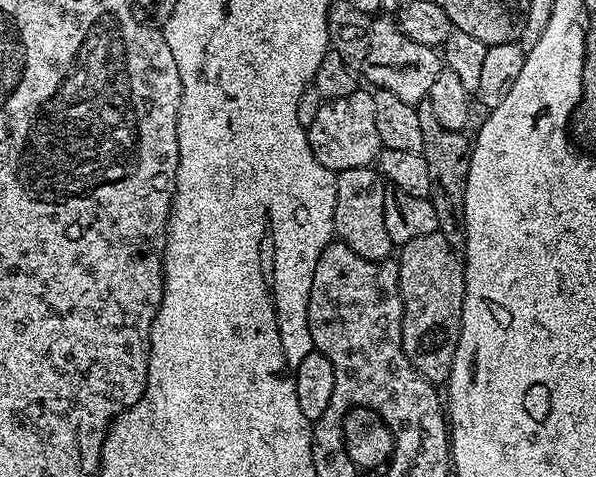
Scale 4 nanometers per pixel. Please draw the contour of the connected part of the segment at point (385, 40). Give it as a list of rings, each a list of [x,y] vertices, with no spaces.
[[[375,17],[371,20],[369,57],[365,61],[362,74],[367,75],[368,81],[372,83],[372,85],[370,84],[372,88],[397,93],[397,97],[401,97],[401,101],[409,101],[418,105],[426,100],[429,89],[433,89],[433,81],[437,81],[437,73],[441,73],[445,69],[440,52],[429,45],[420,45],[419,42],[413,41],[413,37],[405,37],[405,33],[399,28],[398,22],[394,18],[379,18]]]

